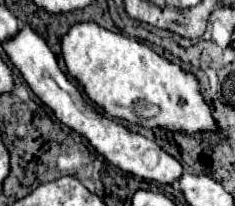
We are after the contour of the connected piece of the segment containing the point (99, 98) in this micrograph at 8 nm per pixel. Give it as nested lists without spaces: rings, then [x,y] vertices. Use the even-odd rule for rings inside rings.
[[[79,23],[63,37],[61,49],[69,73],[85,87],[89,99],[103,107],[107,115],[129,123],[141,123],[143,127],[161,127],[185,135],[195,135],[199,131],[219,133],[219,125],[201,95],[197,77],[191,71],[181,69],[181,65],[157,55],[141,41],[107,31],[97,23]],[[137,99],[147,99],[149,103],[159,105],[161,113],[153,119],[137,121],[133,111]]]

